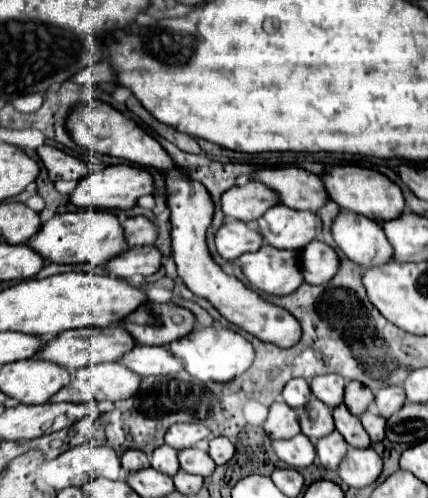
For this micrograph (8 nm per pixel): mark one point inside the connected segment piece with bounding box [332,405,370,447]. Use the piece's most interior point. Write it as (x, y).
(349, 425)

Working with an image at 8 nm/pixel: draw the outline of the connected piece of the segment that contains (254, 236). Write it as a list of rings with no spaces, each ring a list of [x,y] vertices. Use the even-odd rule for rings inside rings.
[[[228,219],[216,233],[214,245],[220,257],[234,261],[246,251],[256,251],[262,245],[260,233],[256,233],[256,225],[248,225],[242,221]]]

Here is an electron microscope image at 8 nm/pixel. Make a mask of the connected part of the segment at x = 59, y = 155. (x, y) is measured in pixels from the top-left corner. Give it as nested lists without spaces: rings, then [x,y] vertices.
[[[42,145],[36,149],[38,157],[42,159],[46,171],[48,171],[48,179],[50,181],[58,181],[58,179],[80,179],[88,173],[86,163],[82,163],[80,159],[54,149],[50,145]]]

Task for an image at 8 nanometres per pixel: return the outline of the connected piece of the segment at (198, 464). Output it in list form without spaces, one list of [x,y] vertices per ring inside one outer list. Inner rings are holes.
[[[182,449],[182,451],[178,451],[178,461],[180,461],[182,471],[202,475],[202,477],[212,475],[212,471],[216,467],[212,457],[206,451],[200,451],[200,449]]]

